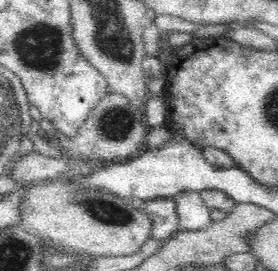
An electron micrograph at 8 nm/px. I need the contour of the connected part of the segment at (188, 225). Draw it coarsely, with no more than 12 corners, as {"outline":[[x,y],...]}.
{"outline":[[180,191],[174,200],[180,230],[212,225],[199,191]]}

